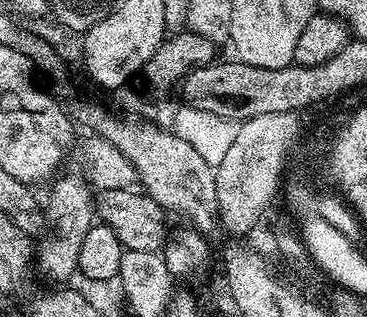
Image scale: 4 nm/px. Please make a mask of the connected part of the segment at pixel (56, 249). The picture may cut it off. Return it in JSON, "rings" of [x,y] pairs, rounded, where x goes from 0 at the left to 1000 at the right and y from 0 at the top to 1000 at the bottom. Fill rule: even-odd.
{"rings":[[[207,543],[158,562],[136,577],[139,603],[131,606],[128,637],[123,625],[123,647],[114,653],[128,754],[109,776],[104,767],[90,826],[101,852],[106,839],[109,858],[128,864],[139,896],[183,896],[191,893],[183,886],[193,874],[207,874],[215,845],[210,808],[221,789],[221,767],[232,757],[232,732],[243,732],[243,719],[264,688],[262,615],[223,546]]]}

